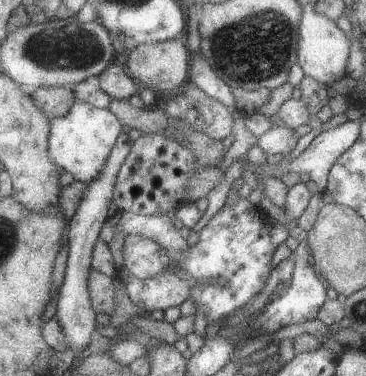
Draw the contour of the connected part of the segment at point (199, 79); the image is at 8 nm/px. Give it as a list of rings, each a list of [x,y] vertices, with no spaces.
[[[197,52],[190,54],[189,58],[189,82],[193,83],[199,90],[202,90],[208,97],[214,98],[217,102],[221,102],[230,113],[235,108],[233,102],[232,88],[227,86],[225,82],[209,68],[209,64],[205,62],[203,54]]]

